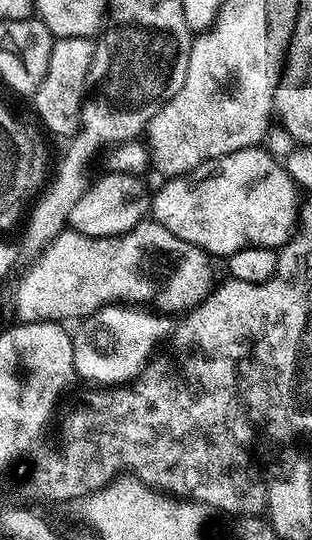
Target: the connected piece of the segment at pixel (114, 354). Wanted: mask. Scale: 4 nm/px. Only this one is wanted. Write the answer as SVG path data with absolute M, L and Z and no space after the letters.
M106 307L84 318L72 334L75 374L85 381L98 381L104 387L120 387L138 376L149 364L151 352L161 333L160 316L140 317L133 307Z

